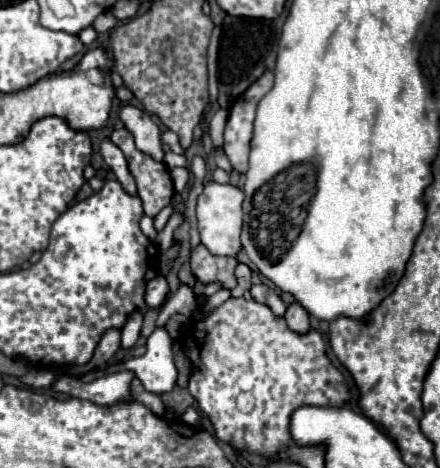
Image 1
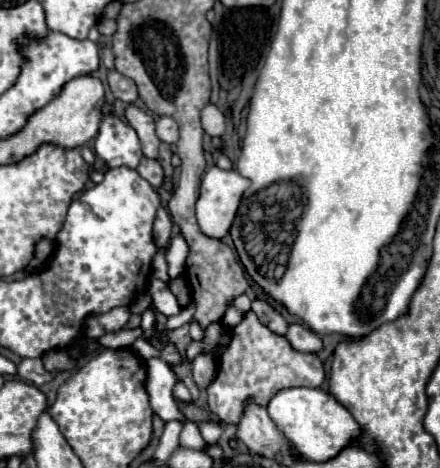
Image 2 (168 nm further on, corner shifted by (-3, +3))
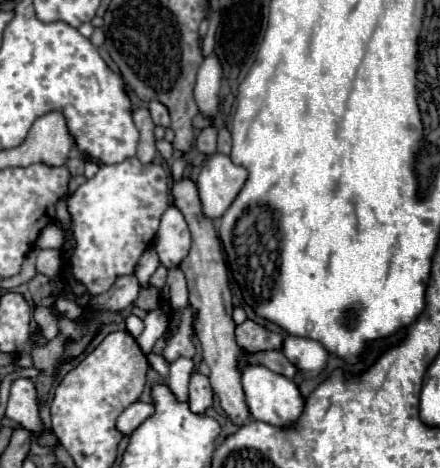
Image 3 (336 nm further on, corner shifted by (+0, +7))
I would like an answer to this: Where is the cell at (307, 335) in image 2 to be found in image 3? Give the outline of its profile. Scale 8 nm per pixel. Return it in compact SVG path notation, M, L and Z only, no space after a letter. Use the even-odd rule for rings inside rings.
M285 337L283 343L283 355L299 367L299 373L303 377L317 377L325 365L327 365L327 353L317 345L317 341L305 341L303 337Z

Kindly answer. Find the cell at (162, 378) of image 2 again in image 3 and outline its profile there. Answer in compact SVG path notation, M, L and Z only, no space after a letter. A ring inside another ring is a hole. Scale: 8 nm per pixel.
M133 403L117 417L115 427L117 427L117 431L121 435L131 435L133 429L137 429L137 425L141 425L141 421L145 421L145 417L149 417L149 413L153 413L153 405L149 405L149 403Z

